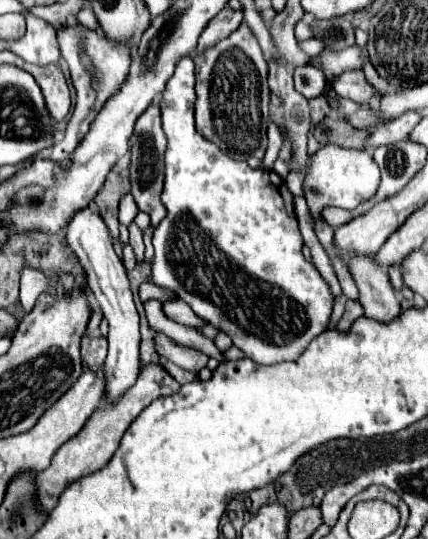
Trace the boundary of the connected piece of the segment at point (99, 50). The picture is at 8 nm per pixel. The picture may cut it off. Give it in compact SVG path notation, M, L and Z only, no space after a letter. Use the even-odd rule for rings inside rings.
M62 27L62 29L58 29L58 43L60 43L62 57L68 63L72 85L76 89L76 105L74 105L72 119L70 119L70 123L66 127L66 135L64 135L64 139L60 143L54 145L52 153L50 153L50 159L54 163L64 165L68 161L70 153L76 149L76 145L88 133L92 119L98 115L98 111L104 107L104 103L120 89L122 81L126 81L126 73L128 73L128 67L130 67L130 51L128 51L126 45L112 43L106 37L100 37L96 31L90 31L90 29L84 29L84 27L76 27L76 29ZM80 39L84 39L84 49L90 55L90 59L94 61L94 67L96 67L96 75L94 77L90 77L84 71L82 63L80 63L80 57L78 57L78 53L80 53L80 47L78 47L80 45Z

